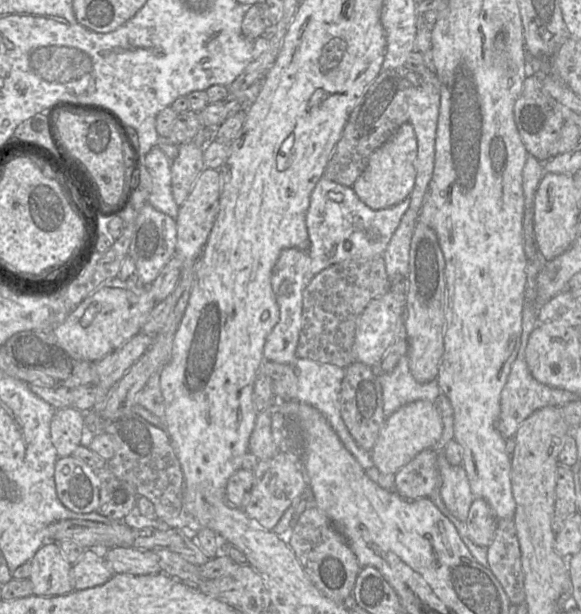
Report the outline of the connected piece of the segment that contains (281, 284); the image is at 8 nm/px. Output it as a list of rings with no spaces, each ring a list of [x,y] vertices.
[[[322,176],[310,195],[305,214],[305,225],[310,241],[307,250],[283,249],[272,268],[271,286],[279,307],[279,321],[266,338],[263,355],[266,361],[272,357],[289,356],[298,359],[301,371],[334,369],[332,364],[321,366],[320,362],[298,358],[296,349],[302,328],[303,292],[311,280],[322,270],[342,263],[368,260],[383,253],[410,205],[409,198],[381,210],[365,205],[352,187],[343,186]]]

